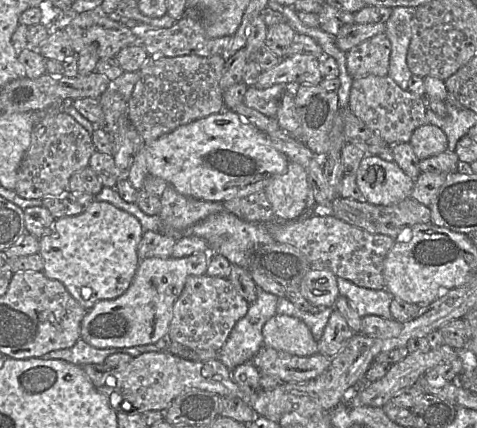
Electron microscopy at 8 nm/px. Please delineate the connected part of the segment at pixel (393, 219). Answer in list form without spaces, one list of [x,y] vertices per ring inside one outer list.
[[[336,197],[332,203],[332,214],[349,225],[393,239],[407,227],[431,222],[430,207],[410,197],[391,205]]]

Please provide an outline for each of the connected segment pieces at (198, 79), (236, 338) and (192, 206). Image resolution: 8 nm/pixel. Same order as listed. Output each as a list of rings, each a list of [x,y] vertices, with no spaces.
[[[221,55],[149,57],[127,101],[128,118],[143,142],[150,143],[181,125],[223,111],[220,80],[225,62]]]
[[[257,287],[257,298],[246,315],[238,321],[226,343],[217,352],[217,358],[228,369],[251,361],[264,344],[262,329],[275,314],[280,298]]]
[[[169,185],[162,196],[159,217],[164,224],[163,234],[172,236],[177,241],[180,238],[179,231],[194,225],[211,214],[221,212],[224,209],[223,202],[199,200],[178,193]]]

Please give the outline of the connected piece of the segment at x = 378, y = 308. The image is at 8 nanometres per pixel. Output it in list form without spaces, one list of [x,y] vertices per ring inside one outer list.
[[[337,277],[339,294],[348,298],[360,317],[377,315],[386,319],[393,319],[390,303],[393,296],[386,289],[373,290],[355,285],[354,283]]]

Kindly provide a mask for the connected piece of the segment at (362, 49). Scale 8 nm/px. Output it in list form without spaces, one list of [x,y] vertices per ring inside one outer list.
[[[383,33],[375,35],[347,52],[347,70],[353,79],[362,78],[368,75],[374,75],[378,77],[388,76],[390,54],[391,43],[386,34]]]

